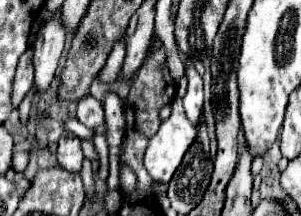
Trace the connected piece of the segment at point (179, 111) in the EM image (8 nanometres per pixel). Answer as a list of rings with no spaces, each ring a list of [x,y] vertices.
[[[185,76],[177,82],[171,117],[161,123],[159,131],[149,139],[149,147],[145,151],[145,169],[157,181],[169,181],[173,177],[187,147],[197,135],[195,125],[191,125],[183,113],[182,100],[187,83]]]

